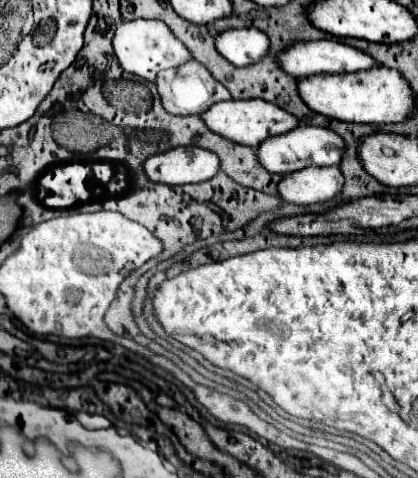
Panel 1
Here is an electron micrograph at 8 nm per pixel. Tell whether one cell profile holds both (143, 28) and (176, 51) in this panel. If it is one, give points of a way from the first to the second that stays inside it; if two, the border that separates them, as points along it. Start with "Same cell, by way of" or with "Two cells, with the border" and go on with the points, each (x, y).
Same cell, by way of (162, 34)

